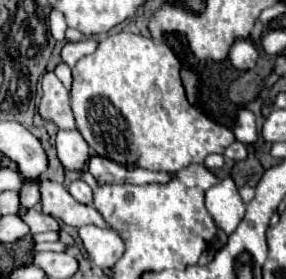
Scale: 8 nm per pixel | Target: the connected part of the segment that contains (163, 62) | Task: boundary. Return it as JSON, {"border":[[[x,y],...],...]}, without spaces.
{"border":[[[115,33],[99,41],[97,49],[81,57],[73,67],[71,109],[79,133],[97,155],[121,165],[175,173],[189,163],[203,163],[209,153],[223,153],[235,141],[235,135],[227,127],[199,111],[199,83],[199,75],[187,69],[163,41],[133,33]]]}

